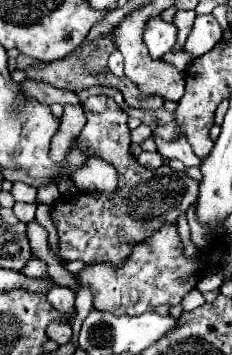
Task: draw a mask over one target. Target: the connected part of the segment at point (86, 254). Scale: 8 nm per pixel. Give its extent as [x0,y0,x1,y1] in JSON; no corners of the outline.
[50,94,198,266]

